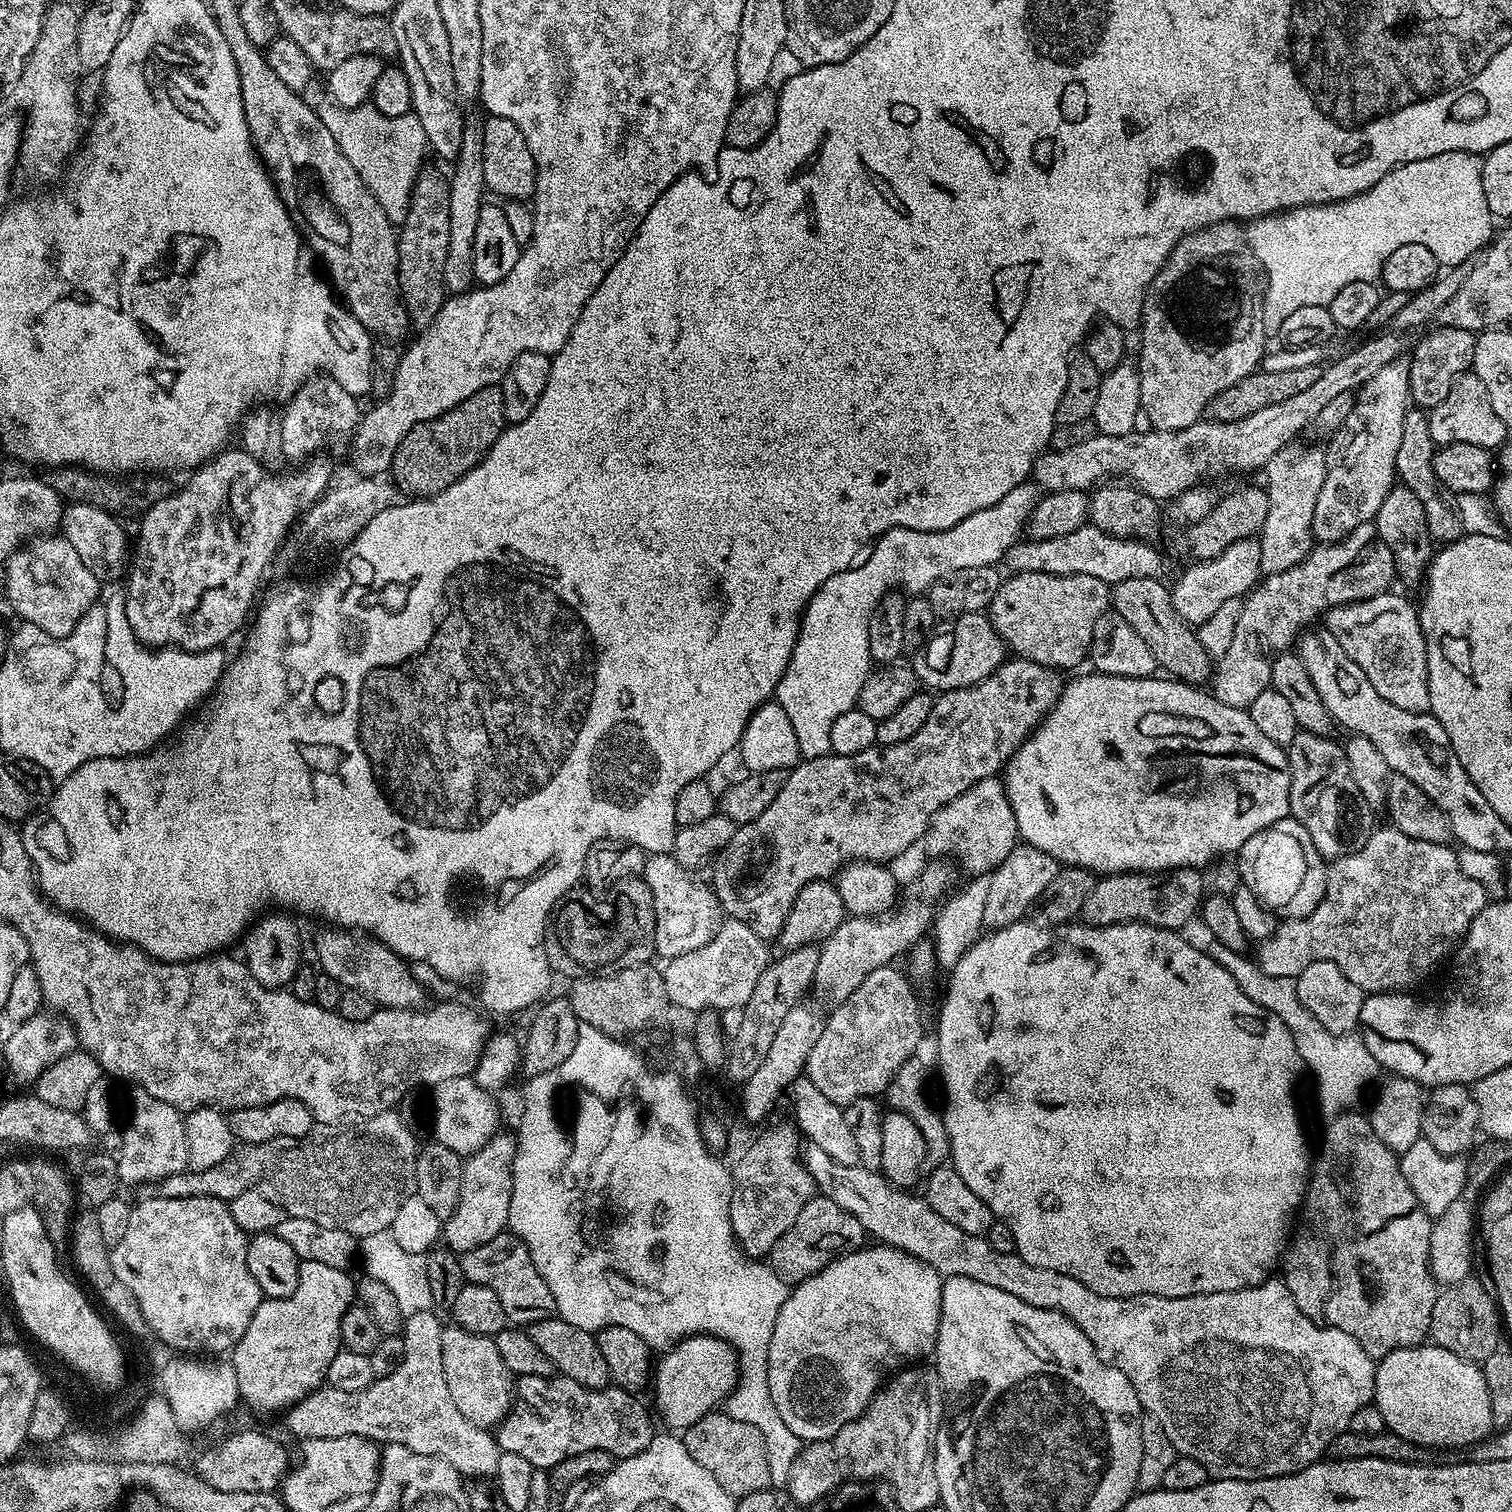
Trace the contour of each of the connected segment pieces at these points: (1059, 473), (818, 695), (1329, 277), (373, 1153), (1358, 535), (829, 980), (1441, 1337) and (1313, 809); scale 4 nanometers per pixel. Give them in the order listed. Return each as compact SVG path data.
M1384 330L1379 334L1372 334L1369 340L1364 341L1360 348L1345 351L1343 356L1337 356L1324 368L1322 378L1318 382L1312 383L1306 390L1293 394L1292 397L1284 399L1282 402L1274 402L1274 406L1266 406L1263 410L1257 410L1250 414L1250 418L1242 418L1238 422L1218 422L1211 418L1201 418L1197 424L1186 426L1182 430L1170 430L1169 432L1158 432L1147 430L1133 430L1121 436L1101 436L1096 434L1086 442L1079 443L1065 452L1045 451L1037 456L1034 465L1034 480L1045 493L1061 492L1062 490L1074 490L1075 492L1087 493L1095 489L1101 482L1109 478L1123 478L1131 482L1135 487L1141 488L1147 496L1153 496L1157 502L1171 501L1173 498L1186 491L1188 488L1195 488L1205 482L1212 482L1215 476L1228 476L1231 472L1252 472L1255 468L1263 469L1282 450L1286 445L1293 443L1296 436L1307 424L1316 424L1318 414L1322 414L1322 409L1338 394L1347 392L1355 393L1382 366L1394 362L1399 356L1405 355L1409 351L1410 344L1407 344L1405 337L1395 330Z
M1025 482L1014 486L994 506L970 514L970 518L945 532L895 528L874 541L864 565L862 560L859 566L847 568L822 582L800 618L800 633L792 657L774 693L774 700L786 710L794 726L801 757L813 760L829 755L834 718L857 707L862 682L874 671L868 627L870 614L882 597L893 590L924 594L938 578L954 574L954 570L999 565L999 560L1001 563L1025 535L1028 519L1041 495L1035 483Z
M1474 152L1434 154L1434 158L1422 158L1418 162L1406 162L1402 166L1390 170L1390 174L1386 174L1386 178L1374 182L1374 186L1370 190L1366 190L1349 200L1339 200L1336 204L1308 204L1304 208L1277 212L1259 220L1251 221L1246 228L1248 244L1252 247L1252 251L1255 252L1256 260L1259 262L1263 275L1266 277L1266 291L1264 294L1265 325L1278 326L1287 316L1294 314L1294 310L1298 306L1318 306L1322 302L1332 300L1334 294L1338 290L1342 290L1343 285L1346 286L1350 282L1358 282L1361 278L1375 277L1375 272L1377 275L1378 270L1383 269L1384 260L1390 258L1390 254L1394 254L1394 250L1398 250L1398 246L1421 244L1430 250L1430 254L1434 254L1434 258L1438 258L1441 266L1460 266L1456 264L1464 263L1464 265L1467 265L1494 236L1494 231L1492 232L1494 217L1491 210L1486 206L1486 194L1482 194L1483 165L1483 159Z
M396 1110L380 1112L357 1124L357 1128L316 1124L298 1138L245 1144L210 1170L188 1168L152 1184L139 1185L139 1199L213 1196L231 1202L253 1188L266 1194L270 1202L278 1202L287 1215L310 1218L318 1226L334 1226L357 1238L387 1232L398 1206L415 1189L418 1143Z
M1372 522L1358 526L1344 540L1333 544L1317 543L1308 553L1308 557L1290 570L1282 570L1273 576L1265 575L1240 605L1234 639L1230 641L1226 654L1222 654L1214 664L1210 677L1211 695L1226 706L1247 709L1248 705L1254 702L1254 698L1258 698L1258 694L1262 694L1262 690L1271 685L1272 660L1280 653L1289 651L1299 641L1302 630L1315 625L1319 621L1316 619L1319 616L1321 619L1330 608L1374 598L1389 591L1395 580L1394 554L1390 554L1390 546L1382 542L1375 523Z
M936 858L928 863L932 864L926 865L905 888L903 885L891 912L884 912L881 916L849 915L842 926L838 926L838 930L834 930L834 934L830 934L819 945L814 992L822 999L829 1000L829 1005L843 1004L850 994L854 994L854 990L858 990L858 986L862 986L862 982L866 982L870 974L874 974L874 970L889 967L895 961L892 960L895 956L903 957L931 929L940 905L953 891L952 883L958 874L943 859Z
M1474 1279L1449 1284L1437 1295L1428 1327L1431 1343L1435 1347L1450 1350L1450 1354L1458 1354L1458 1358L1465 1362L1482 1362L1501 1347L1502 1317L1496 1297Z
M1297 730L1286 746L1290 766L1290 813L1302 826L1306 826L1318 854L1328 862L1362 850L1374 831L1374 809L1366 802L1366 798L1362 798L1358 785L1350 774L1350 762L1344 753L1343 743L1335 744L1332 739L1331 735L1319 736Z

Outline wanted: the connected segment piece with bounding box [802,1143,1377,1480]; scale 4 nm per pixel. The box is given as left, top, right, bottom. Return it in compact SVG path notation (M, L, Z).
M809 1143L803 1145L802 1159L808 1165L808 1172L812 1176L812 1181L816 1183L819 1195L838 1202L838 1206L842 1206L842 1210L854 1214L854 1218L858 1218L858 1222L862 1222L865 1233L873 1241L902 1249L906 1254L934 1266L934 1270L939 1272L941 1277L965 1276L966 1278L974 1278L974 1282L986 1282L986 1286L1006 1290L1006 1294L1014 1294L1014 1298L1022 1298L1022 1302L1026 1302L1030 1306L1054 1310L1062 1313L1066 1318L1070 1318L1074 1322L1074 1326L1078 1326L1078 1330L1082 1330L1082 1334L1086 1334L1086 1338L1090 1338L1100 1361L1114 1366L1114 1370L1122 1370L1122 1374L1126 1374L1126 1378L1130 1378L1130 1386L1134 1386L1134 1390L1138 1394L1141 1409L1147 1415L1153 1416L1162 1426L1162 1430L1166 1430L1166 1438L1170 1438L1170 1442L1174 1442L1177 1453L1181 1456L1198 1458L1198 1462L1202 1462L1202 1466L1206 1466L1209 1477L1217 1480L1265 1480L1267 1476L1289 1476L1291 1472L1302 1470L1321 1459L1327 1453L1330 1442L1334 1442L1334 1438L1338 1438L1338 1434L1348 1431L1350 1418L1354 1418L1354 1413L1362 1410L1362 1406L1373 1403L1376 1395L1377 1361L1370 1354L1366 1354L1366 1350L1362 1350L1360 1343L1354 1338L1350 1338L1350 1334L1311 1320L1306 1313L1298 1310L1294 1298L1290 1298L1290 1290L1286 1290L1283 1279L1269 1278L1253 1288L1211 1292L1210 1294L1198 1294L1186 1298L1162 1298L1161 1296L1133 1296L1131 1300L1106 1298L1102 1294L1094 1294L1094 1290L1082 1286L1082 1282L1078 1282L1066 1274L1058 1274L1054 1270L1042 1270L1042 1266L1030 1266L1030 1262L1026 1262L1015 1252L998 1254L998 1250L994 1250L985 1237L968 1234L960 1230L958 1226L954 1226L953 1223L946 1222L941 1215L936 1214L931 1209L923 1195L912 1196L916 1194L892 1187L880 1172L872 1172L868 1168L860 1167L859 1164L842 1166L838 1162L834 1162L834 1158L830 1158L830 1154L823 1152L819 1146Z

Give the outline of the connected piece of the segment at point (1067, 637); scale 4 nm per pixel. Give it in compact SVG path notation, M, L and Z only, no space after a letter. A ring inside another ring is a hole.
M1018 572L1001 579L994 598L988 604L986 615L994 630L1004 639L1005 645L1012 648L1021 660L1033 660L1047 668L1065 670L1085 663L1088 647L1092 645L1092 635L1096 624L1109 611L1110 588L1090 574L1055 576L1045 572Z

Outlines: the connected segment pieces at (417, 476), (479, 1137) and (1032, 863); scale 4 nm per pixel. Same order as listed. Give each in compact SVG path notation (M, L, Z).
M489 386L478 390L474 394L470 394L470 398L458 402L450 410L438 414L438 418L430 418L418 426L414 426L414 430L410 430L406 434L406 438L402 438L402 442L398 442L398 450L394 454L390 469L391 483L401 493L404 491L405 497L408 498L436 496L442 490L446 490L446 486L458 482L458 478L466 475L490 451L505 427L502 394L499 387Z
M472 1076L450 1078L431 1089L430 1112L432 1108L432 1132L435 1143L446 1146L467 1158L486 1146L489 1139L497 1134L500 1112L496 1109L497 1097L476 1084Z
M1017 843L1016 849L990 873L990 891L986 894L986 911L982 914L985 929L995 930L1021 923L1027 917L1024 915L1028 907L1043 897L1046 886L1054 882L1061 867L1050 854L1042 854L1042 850L1029 844Z

